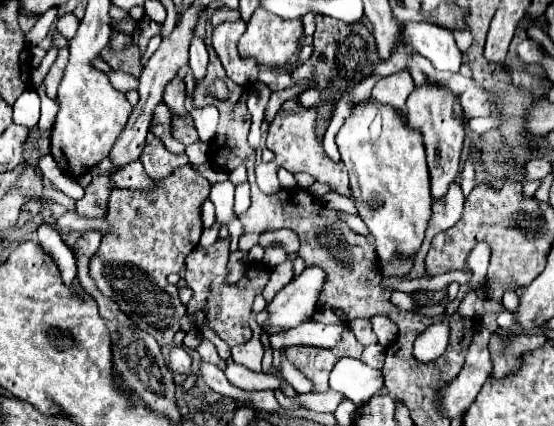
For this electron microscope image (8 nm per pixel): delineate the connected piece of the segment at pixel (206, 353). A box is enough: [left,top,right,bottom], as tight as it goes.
[197,338,226,371]

